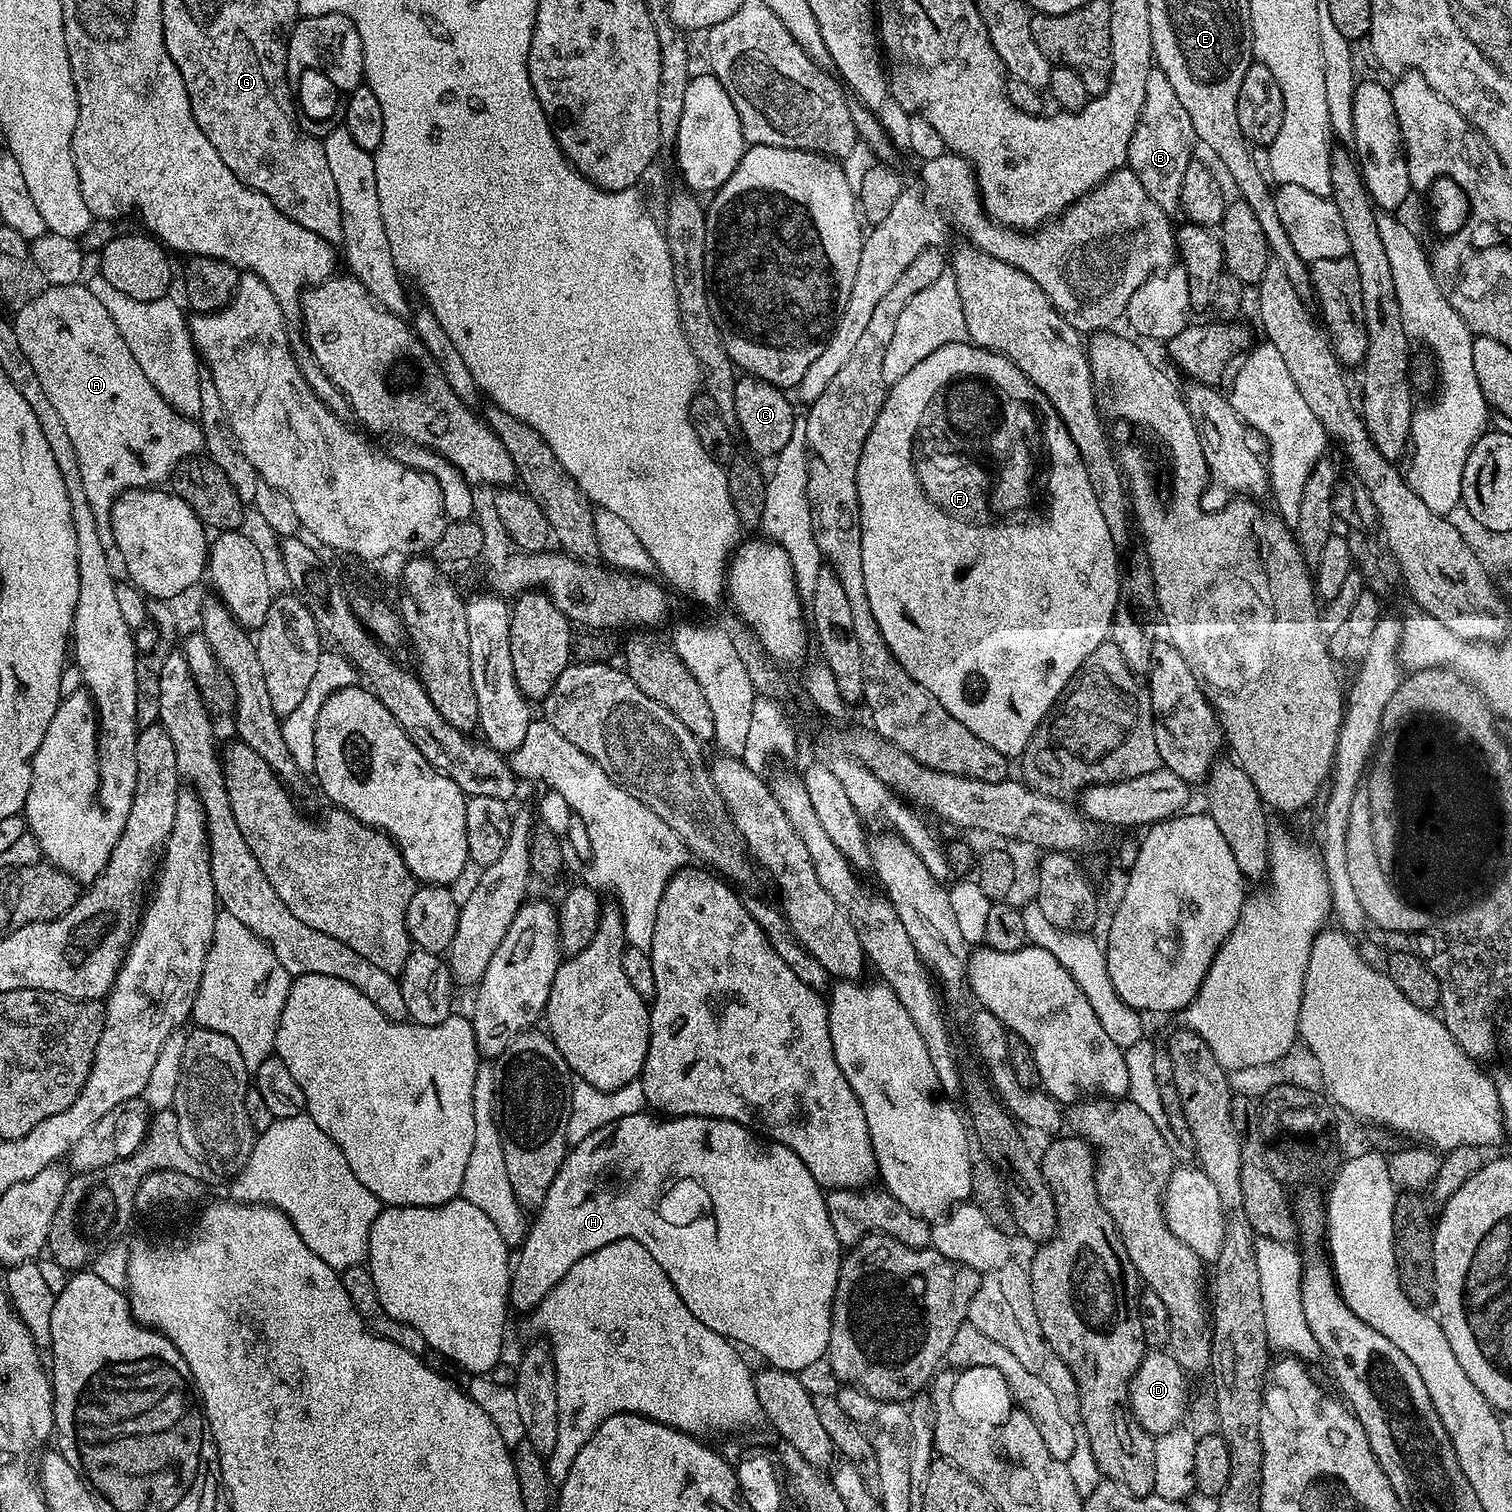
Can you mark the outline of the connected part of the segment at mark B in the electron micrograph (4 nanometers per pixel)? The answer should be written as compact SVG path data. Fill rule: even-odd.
M1152 67L1146 77L1146 102L1130 138L1127 167L1131 168L1138 182L1142 182L1146 194L1158 202L1163 212L1172 214L1179 209L1182 178L1186 178L1186 166L1194 159L1192 147L1197 147L1197 144L1190 114L1186 114L1182 102L1178 102L1178 94L1174 94L1170 78L1166 78L1160 68Z

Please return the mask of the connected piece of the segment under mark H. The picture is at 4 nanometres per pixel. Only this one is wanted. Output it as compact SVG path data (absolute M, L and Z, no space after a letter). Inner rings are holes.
M642 1111L626 1118L618 1118L602 1126L602 1130L594 1130L594 1134L590 1134L590 1138L586 1138L581 1144L569 1147L558 1174L554 1174L554 1182L550 1182L550 1190L542 1206L535 1211L536 1221L527 1225L524 1243L519 1245L517 1251L520 1253L517 1256L515 1253L508 1282L509 1305L515 1311L517 1308L525 1314L531 1313L566 1275L570 1266L574 1266L574 1262L578 1262L586 1254L594 1254L594 1250L610 1246L610 1242L633 1240L650 1250L650 1258L654 1258L654 1262L662 1266L666 1278L670 1278L674 1290L678 1290L678 1298L686 1302L686 1310L690 1310L690 1314L694 1314L694 1318L698 1318L702 1326L710 1326L714 1334L722 1334L733 1344L745 1349L753 1348L764 1362L778 1370L804 1374L811 1364L816 1364L819 1360L821 1363L830 1342L832 1299L838 1286L842 1259L842 1245L838 1242L834 1226L830 1224L830 1214L826 1210L825 1189L820 1187L814 1174L806 1170L806 1162L802 1162L802 1158L798 1158L794 1150L775 1142L765 1142L751 1128L744 1128L733 1120L716 1120L713 1116L661 1118L656 1114L648 1115L647 1111Z

